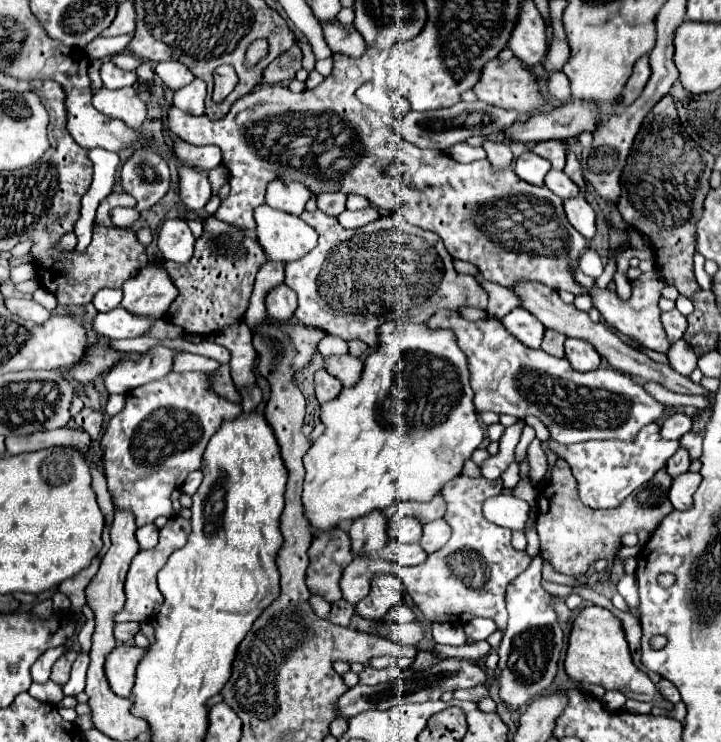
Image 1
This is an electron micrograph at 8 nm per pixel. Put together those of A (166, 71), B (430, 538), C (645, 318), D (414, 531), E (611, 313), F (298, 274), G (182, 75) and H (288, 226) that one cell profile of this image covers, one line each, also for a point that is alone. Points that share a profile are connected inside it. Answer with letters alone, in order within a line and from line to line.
A G
B
C E
D
F
H

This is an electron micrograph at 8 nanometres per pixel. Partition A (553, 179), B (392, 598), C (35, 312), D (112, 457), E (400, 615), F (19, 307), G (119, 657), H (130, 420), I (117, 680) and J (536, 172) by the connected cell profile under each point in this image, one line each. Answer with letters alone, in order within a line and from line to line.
A
B
C F
D H
E
G I
J

